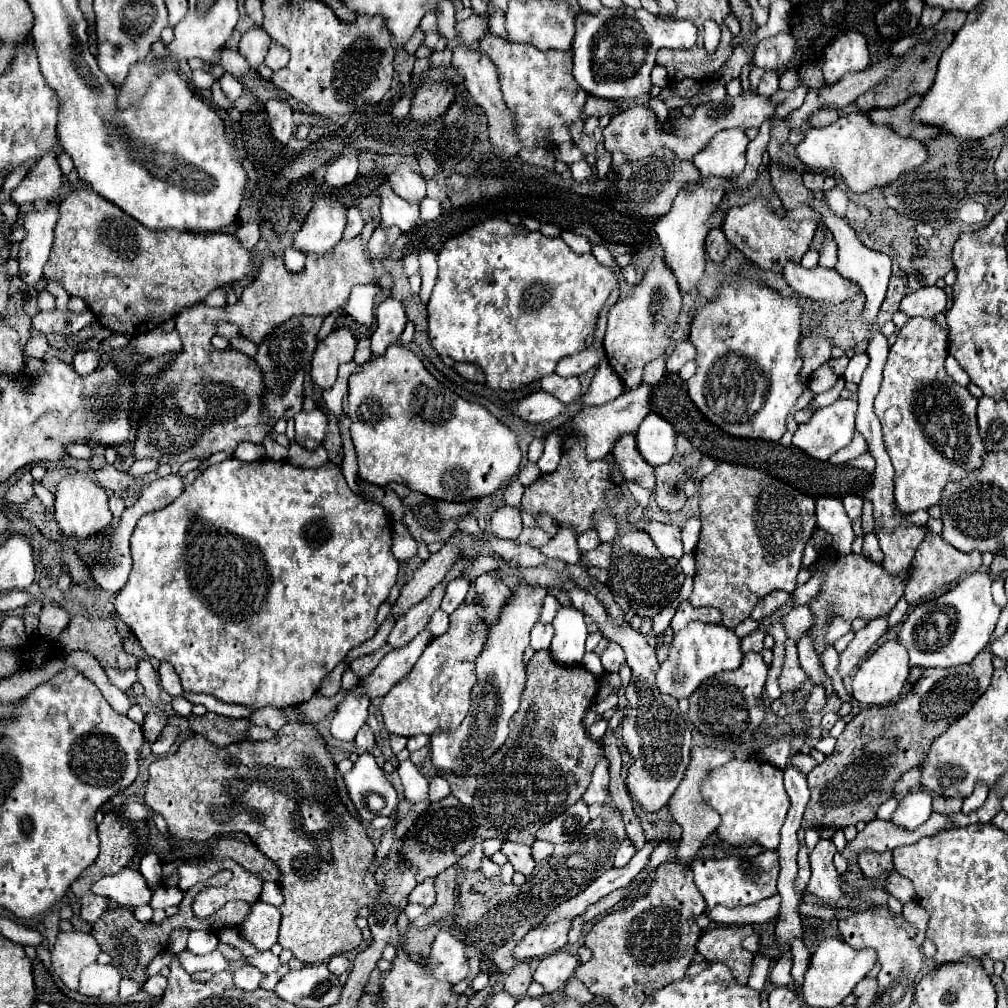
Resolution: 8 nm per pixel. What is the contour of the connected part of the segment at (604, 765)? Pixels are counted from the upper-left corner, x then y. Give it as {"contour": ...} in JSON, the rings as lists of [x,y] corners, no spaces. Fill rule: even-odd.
{"contour":[[[601,748],[601,760],[597,762],[595,770],[593,770],[593,780],[587,788],[587,792],[583,794],[585,804],[605,804],[609,798],[609,760],[605,756],[605,748]]]}

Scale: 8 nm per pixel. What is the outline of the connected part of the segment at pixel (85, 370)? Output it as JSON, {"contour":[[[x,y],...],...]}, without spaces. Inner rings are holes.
{"contour":[[[101,342],[101,346],[97,350],[85,350],[85,352],[79,352],[73,360],[73,368],[77,374],[85,376],[85,374],[91,374],[97,364],[99,364],[99,358],[103,356],[105,350],[111,350],[111,346],[107,346],[105,342]]]}

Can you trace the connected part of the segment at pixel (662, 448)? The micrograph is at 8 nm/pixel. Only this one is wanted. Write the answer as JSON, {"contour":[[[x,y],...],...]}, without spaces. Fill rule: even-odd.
{"contour":[[[647,414],[635,432],[637,450],[651,466],[667,464],[675,454],[675,430],[657,414]]]}

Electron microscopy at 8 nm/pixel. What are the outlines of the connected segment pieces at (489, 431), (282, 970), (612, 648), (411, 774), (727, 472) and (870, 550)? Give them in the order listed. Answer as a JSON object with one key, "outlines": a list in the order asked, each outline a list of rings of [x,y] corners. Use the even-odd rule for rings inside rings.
{"outlines":[[[[401,344],[389,346],[385,356],[363,364],[361,372],[349,378],[347,400],[347,414],[353,420],[351,438],[357,450],[359,476],[371,484],[385,486],[389,482],[399,482],[435,500],[471,502],[495,494],[507,478],[511,480],[519,472],[521,450],[517,446],[517,436],[481,404],[463,400],[437,382],[423,362]]],[[[279,966],[279,970],[267,974],[267,976],[261,980],[261,988],[263,988],[263,990],[273,990],[273,988],[277,986],[277,982],[279,982],[287,972],[289,972],[289,966]]],[[[611,642],[607,646],[607,650],[601,654],[601,662],[603,662],[603,668],[605,672],[611,672],[611,674],[617,674],[619,668],[625,664],[625,654],[623,654],[623,648],[615,642]]],[[[405,760],[397,768],[407,800],[425,800],[429,792],[429,780],[417,770],[417,766],[411,760]]],[[[723,462],[709,476],[701,480],[699,490],[699,518],[701,538],[695,548],[695,576],[691,606],[713,606],[723,612],[723,624],[735,630],[755,608],[755,604],[773,590],[793,592],[797,588],[797,574],[801,570],[801,556],[805,544],[815,530],[815,500],[791,488],[787,482],[773,478],[763,470]]],[[[865,534],[865,538],[863,538],[863,556],[877,562],[877,564],[881,562],[883,552],[879,548],[879,540],[877,540],[875,534]]]]}

